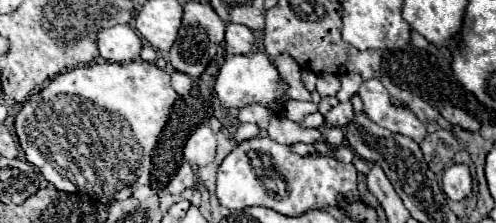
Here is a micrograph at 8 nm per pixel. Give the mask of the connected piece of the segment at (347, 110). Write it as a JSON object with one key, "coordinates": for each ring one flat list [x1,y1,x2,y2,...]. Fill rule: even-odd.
{"coordinates":[[346,101,346,103,340,103,338,107,334,107,328,115,326,115,326,123,330,125,330,127,346,127,352,119,354,119,354,107,352,107,352,103,350,101]]}

